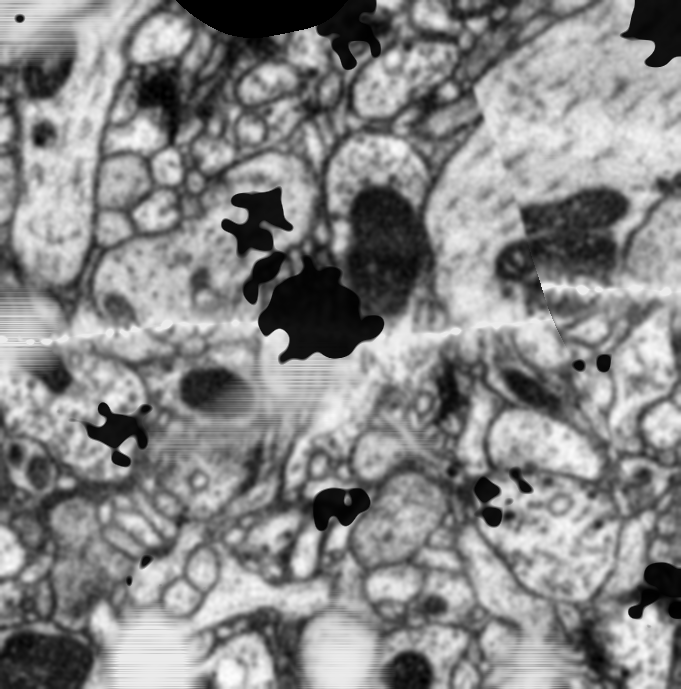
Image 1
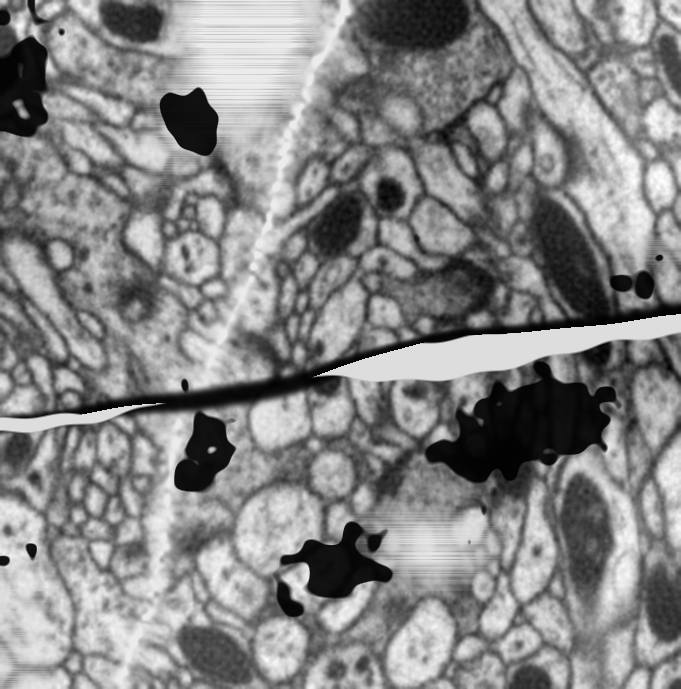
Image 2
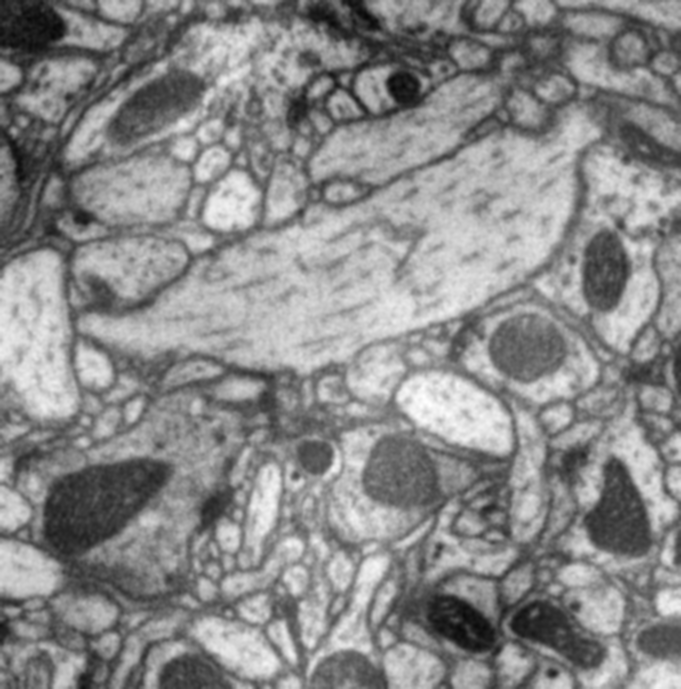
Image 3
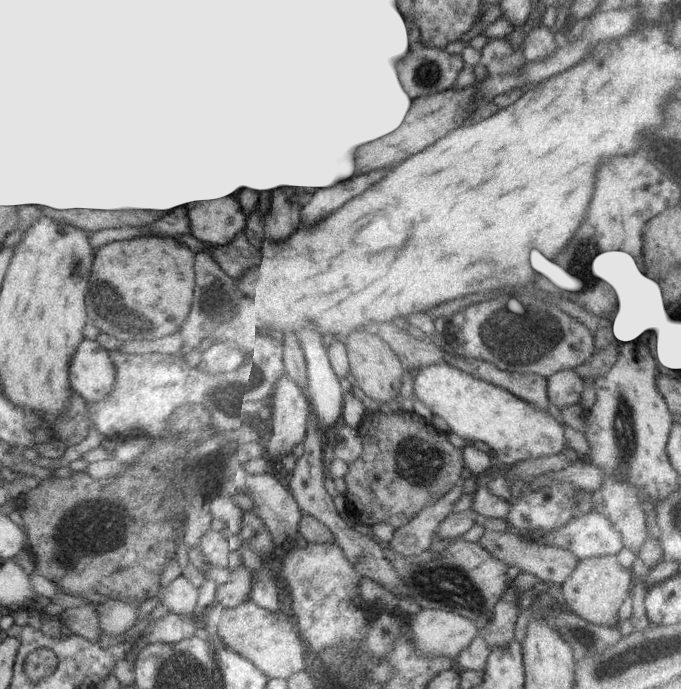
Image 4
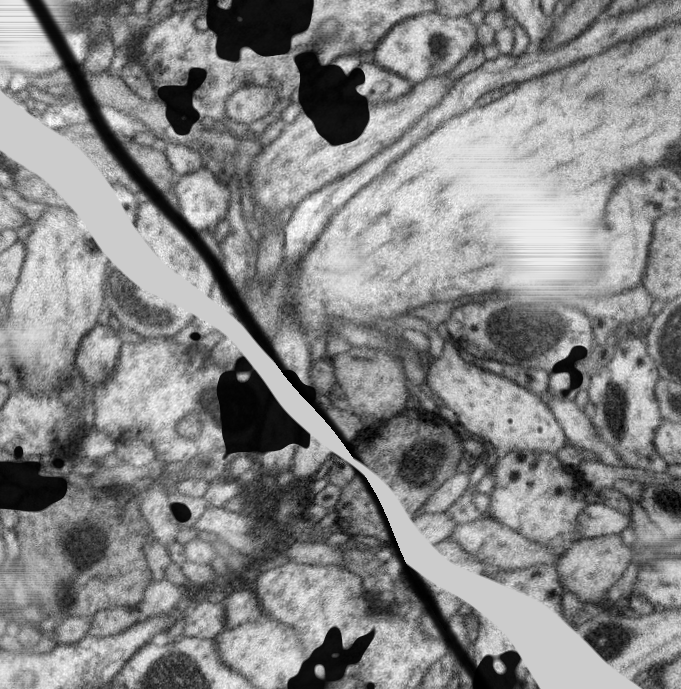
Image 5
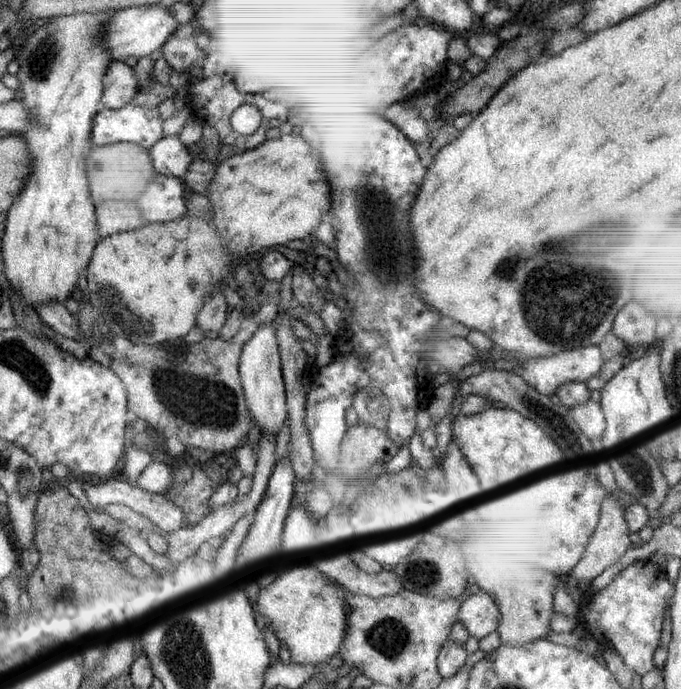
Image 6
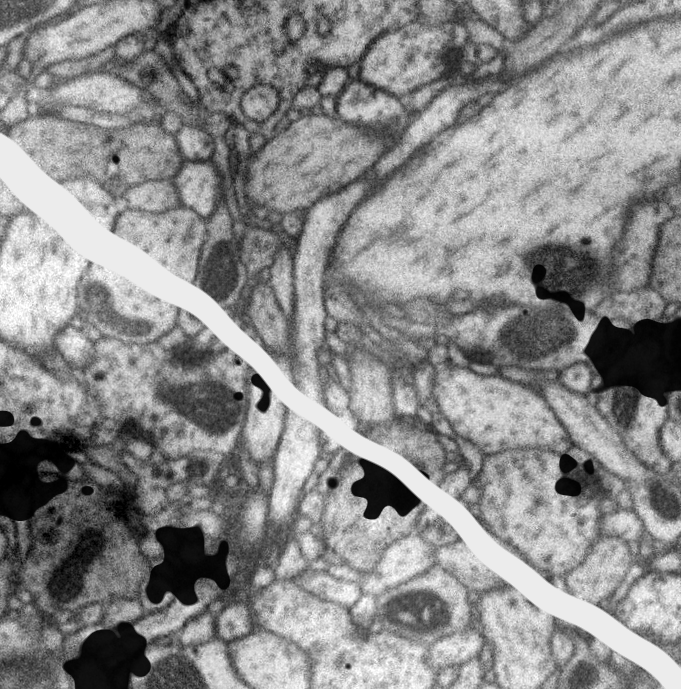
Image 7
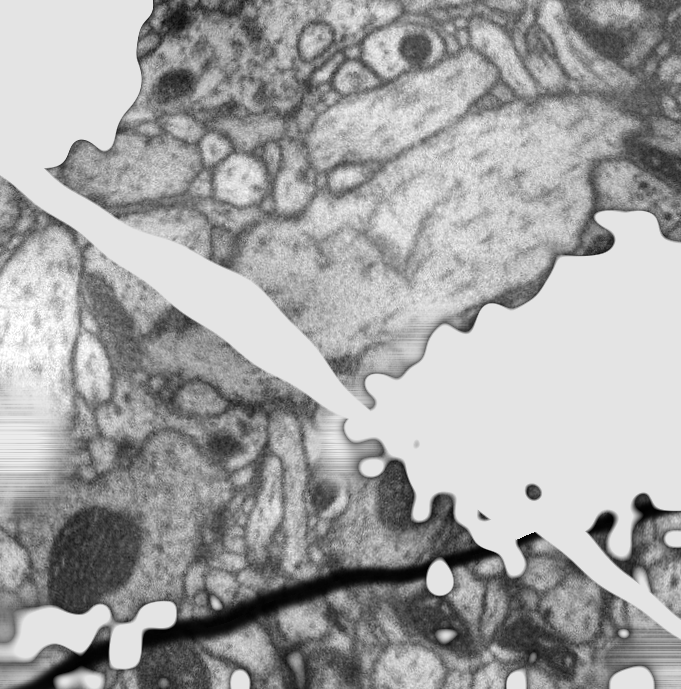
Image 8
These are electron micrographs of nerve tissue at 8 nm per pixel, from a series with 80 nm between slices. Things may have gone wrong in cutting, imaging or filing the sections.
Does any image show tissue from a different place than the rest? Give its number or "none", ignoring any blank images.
2

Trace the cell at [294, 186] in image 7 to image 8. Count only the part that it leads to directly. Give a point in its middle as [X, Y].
[374, 126]

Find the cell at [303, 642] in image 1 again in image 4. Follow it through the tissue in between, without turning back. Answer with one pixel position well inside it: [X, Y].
[270, 641]

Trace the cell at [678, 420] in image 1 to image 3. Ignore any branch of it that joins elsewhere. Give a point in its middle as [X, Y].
[680, 480]

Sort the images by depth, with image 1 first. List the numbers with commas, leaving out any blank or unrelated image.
1, 6, 7, 5, 4, 8, 3

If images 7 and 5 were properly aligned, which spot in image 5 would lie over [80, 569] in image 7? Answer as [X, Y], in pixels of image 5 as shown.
[78, 579]

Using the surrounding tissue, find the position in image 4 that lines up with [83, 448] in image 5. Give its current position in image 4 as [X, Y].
[85, 445]

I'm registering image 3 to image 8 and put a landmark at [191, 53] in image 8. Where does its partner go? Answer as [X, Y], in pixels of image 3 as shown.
[191, 63]

